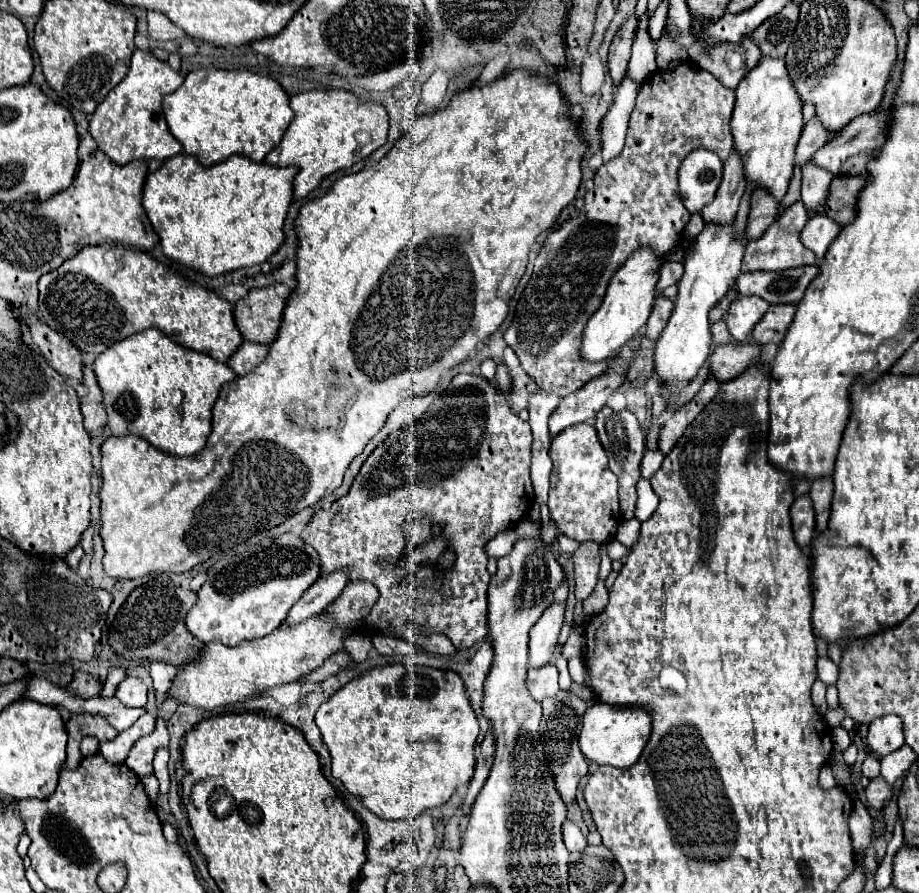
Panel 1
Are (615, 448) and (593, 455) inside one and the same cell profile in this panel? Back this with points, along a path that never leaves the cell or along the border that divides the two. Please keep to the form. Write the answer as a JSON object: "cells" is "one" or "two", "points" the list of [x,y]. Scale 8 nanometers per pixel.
{"cells":"two","points":[[594,423],[599,441],[608,457],[609,469],[618,477],[618,498],[623,519]]}

